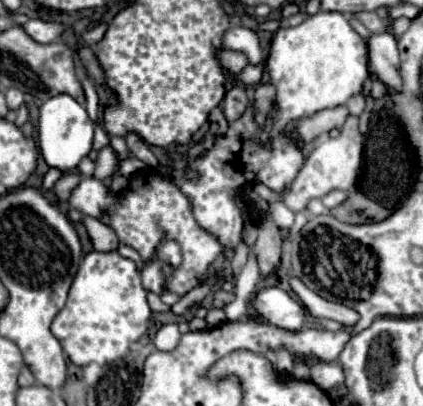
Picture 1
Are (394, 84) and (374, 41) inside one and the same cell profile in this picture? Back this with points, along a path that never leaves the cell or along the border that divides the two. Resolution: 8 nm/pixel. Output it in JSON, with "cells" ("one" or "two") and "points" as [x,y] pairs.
{"cells":"one","points":[[387,72]]}

